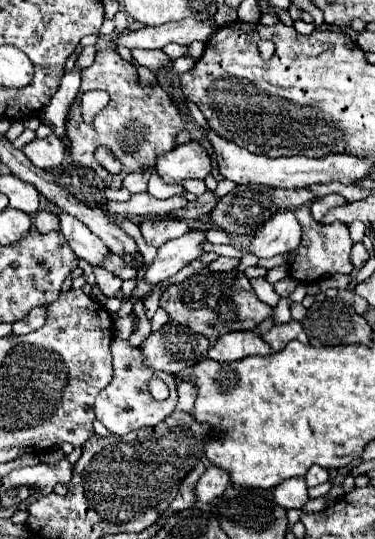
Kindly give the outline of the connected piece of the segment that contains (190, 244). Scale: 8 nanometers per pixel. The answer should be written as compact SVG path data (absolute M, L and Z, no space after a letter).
M197 228L175 240L165 242L165 246L159 248L157 258L151 266L145 266L143 262L137 262L137 260L129 260L129 264L133 264L135 268L143 268L147 282L155 286L155 284L175 276L181 268L185 268L193 260L197 260L203 254L205 242L207 242L205 228Z

